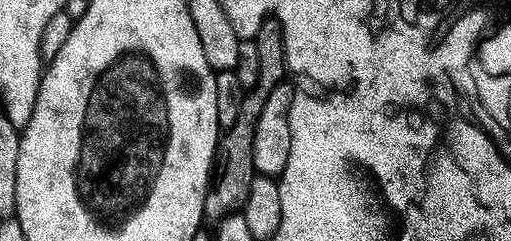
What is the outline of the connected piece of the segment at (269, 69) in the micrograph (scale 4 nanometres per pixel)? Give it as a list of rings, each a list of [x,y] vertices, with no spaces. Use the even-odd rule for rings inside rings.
[[[269,16],[262,21],[261,27],[255,32],[253,38],[257,53],[257,79],[255,88],[244,92],[241,111],[231,127],[222,130],[219,146],[215,149],[214,177],[207,190],[207,198],[203,204],[203,216],[208,222],[219,223],[228,215],[234,214],[243,205],[249,195],[249,187],[257,176],[253,163],[253,135],[255,124],[260,118],[262,108],[271,91],[282,84],[286,74],[286,61],[283,51],[283,33],[280,23]]]

